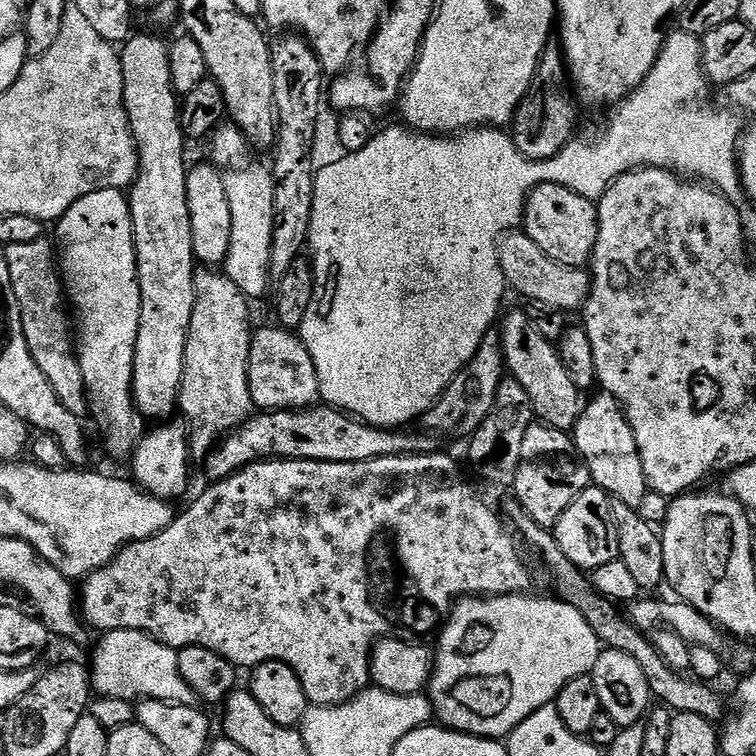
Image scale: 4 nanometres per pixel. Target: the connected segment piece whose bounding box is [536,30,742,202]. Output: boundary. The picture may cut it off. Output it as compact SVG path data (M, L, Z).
M673 31L660 48L658 58L646 74L646 78L632 93L611 109L612 117L608 120L608 129L597 140L579 140L573 138L558 155L544 160L544 178L536 178L538 186L560 184L582 198L599 202L602 194L622 174L635 172L638 168L665 168L681 178L691 178L716 189L725 197L740 196L742 185L738 169L738 145L742 127L735 120L731 111L719 112L708 101L710 85L700 66L700 40L689 32Z

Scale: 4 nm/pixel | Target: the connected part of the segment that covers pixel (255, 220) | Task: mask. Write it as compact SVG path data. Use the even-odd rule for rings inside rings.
M232 170L224 176L229 206L229 246L222 272L246 298L260 296L270 288L270 238L274 234L274 182L267 171Z

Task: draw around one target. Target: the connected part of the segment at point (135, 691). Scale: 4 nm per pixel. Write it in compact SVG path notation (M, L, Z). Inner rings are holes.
M114 630L99 637L90 663L90 688L97 697L110 700L161 700L167 704L192 704L192 691L184 684L178 670L177 649L160 644L152 636L136 630Z

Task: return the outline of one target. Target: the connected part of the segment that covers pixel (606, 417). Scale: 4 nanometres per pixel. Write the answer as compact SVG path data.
M599 394L583 405L574 429L574 448L592 475L592 484L607 492L628 510L639 509L642 498L649 492L648 483L642 470L642 460L634 442L632 427L624 417L616 399L607 394Z

